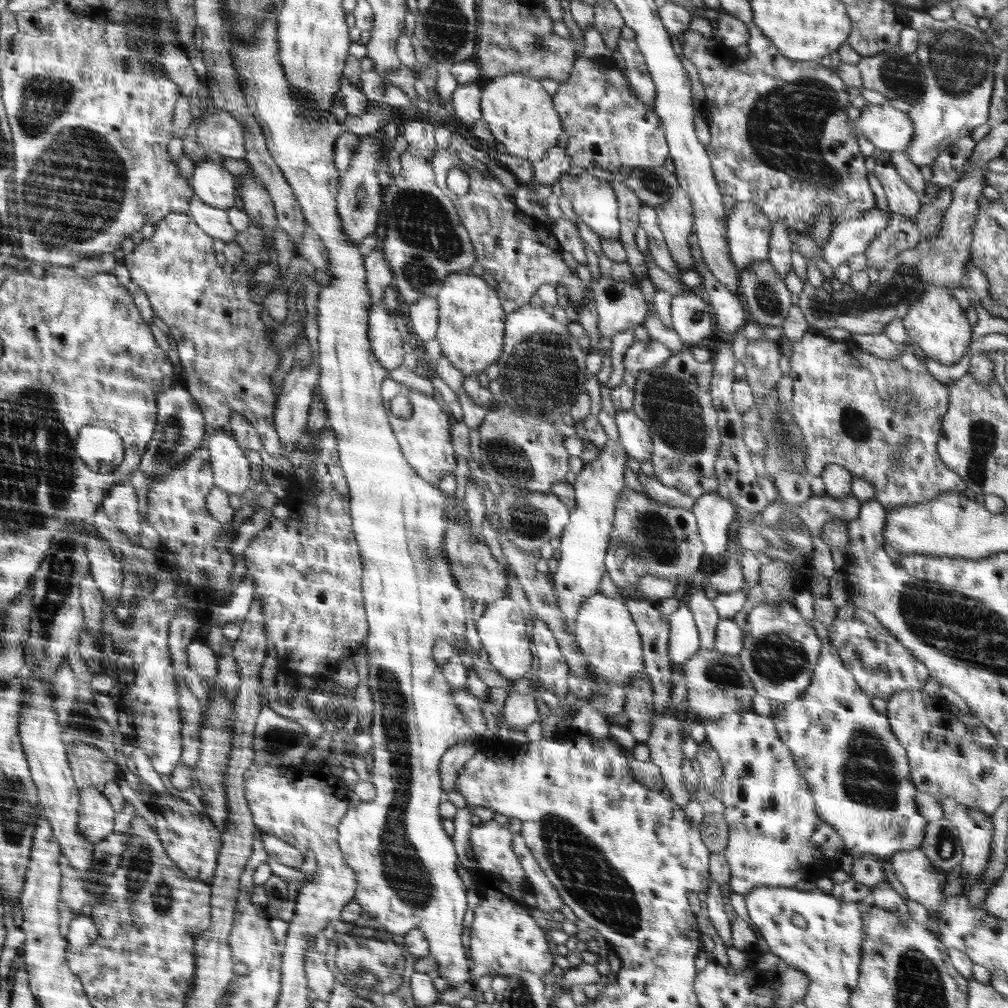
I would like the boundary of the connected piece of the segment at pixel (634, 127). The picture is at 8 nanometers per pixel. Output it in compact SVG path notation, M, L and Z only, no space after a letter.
M582 56L576 60L570 78L560 83L556 91L555 108L563 117L566 134L563 145L572 166L586 169L590 166L598 166L602 168L602 171L627 175L640 167L662 166L668 158L668 146L666 146L664 128L662 128L663 121L660 120L658 113L650 109L646 101L640 100L636 92L630 90L620 70L610 68L604 62L596 62L596 58L592 59L592 64L590 64L590 59Z

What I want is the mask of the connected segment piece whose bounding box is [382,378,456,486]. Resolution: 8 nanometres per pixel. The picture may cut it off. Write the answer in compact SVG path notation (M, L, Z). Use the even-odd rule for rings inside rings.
M388 378L382 384L383 404L387 407L387 416L390 418L391 427L394 429L395 437L398 438L403 455L411 463L424 480L437 485L442 480L446 472L455 472L456 458L454 450L450 444L450 434L448 434L448 414L442 412L442 406L425 393L410 388L408 385L400 384L399 381ZM396 396L406 396L406 400L412 404L412 416L410 418L398 418L390 411L390 402Z

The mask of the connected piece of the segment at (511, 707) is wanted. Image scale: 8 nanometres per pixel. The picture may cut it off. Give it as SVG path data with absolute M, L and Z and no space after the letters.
M518 690L509 694L503 712L510 731L525 730L529 724L538 721L537 701L532 695L521 694Z

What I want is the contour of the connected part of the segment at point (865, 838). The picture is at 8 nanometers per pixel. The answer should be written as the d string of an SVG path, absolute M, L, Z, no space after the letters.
M830 642L823 644L822 654L819 656L819 663L815 672L815 680L808 686L807 690L803 692L798 700L794 700L792 703L779 704L773 720L783 743L791 749L795 764L799 768L800 776L804 778L804 781L807 782L811 789L811 795L814 797L815 809L819 813L819 817L839 831L840 836L843 836L844 844L847 845L849 854L854 859L867 854L887 858L900 851L921 848L921 844L927 834L926 828L928 828L928 824L931 821L922 818L918 812L918 807L915 803L915 796L918 793L918 789L915 782L912 782L911 762L907 759L906 749L899 743L899 740L896 740L897 736L894 736L894 733L890 730L890 726L888 726L889 718L882 716L880 712L876 712L872 708L870 698L859 687L859 683L856 682L854 674L846 666L842 665L838 650Z

